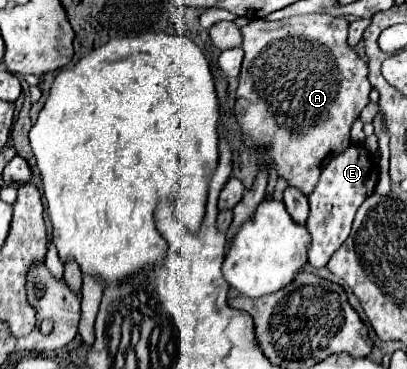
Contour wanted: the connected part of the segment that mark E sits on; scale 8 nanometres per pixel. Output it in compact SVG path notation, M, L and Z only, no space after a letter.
M359 145L347 147L339 157L335 157L321 173L321 179L315 187L315 191L309 195L311 213L307 219L307 229L313 237L313 243L309 247L309 265L315 269L323 269L331 255L345 243L345 237L351 231L353 217L359 209L359 205L373 193L377 183L377 165L369 151Z

